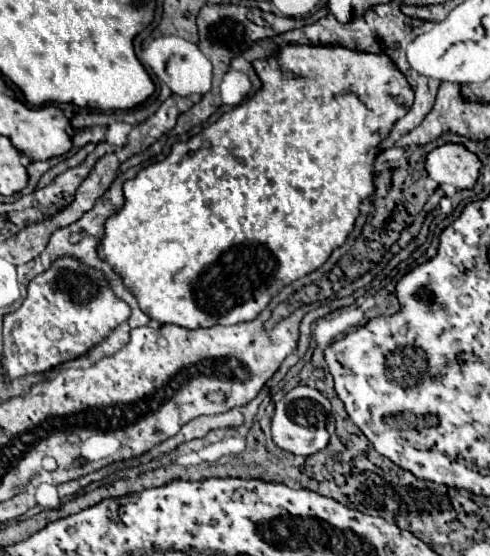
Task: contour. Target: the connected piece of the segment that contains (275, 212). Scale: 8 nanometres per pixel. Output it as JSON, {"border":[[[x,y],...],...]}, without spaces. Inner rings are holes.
{"border":[[[285,46],[273,56],[273,60],[255,60],[253,66],[263,82],[261,90],[233,110],[225,112],[215,124],[207,126],[197,136],[187,142],[177,142],[165,160],[143,168],[135,178],[127,180],[123,186],[123,208],[105,222],[105,234],[97,246],[99,258],[111,264],[111,268],[123,278],[125,288],[129,288],[129,292],[137,298],[139,308],[159,324],[175,324],[185,330],[197,330],[255,320],[283,286],[319,270],[331,252],[347,240],[359,216],[361,200],[373,194],[373,162],[379,140],[389,136],[393,124],[407,114],[413,102],[413,90],[385,52],[367,54],[343,46]]]}

